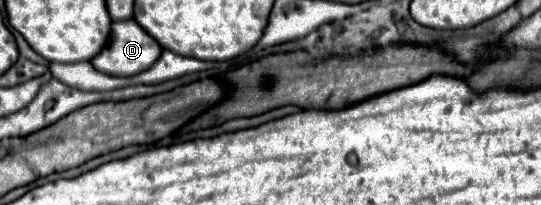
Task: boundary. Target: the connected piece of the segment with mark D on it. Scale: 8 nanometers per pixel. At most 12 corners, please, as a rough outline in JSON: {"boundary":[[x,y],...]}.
{"boundary":[[135,20],[113,22],[91,64],[115,76],[149,70],[163,48]]}

